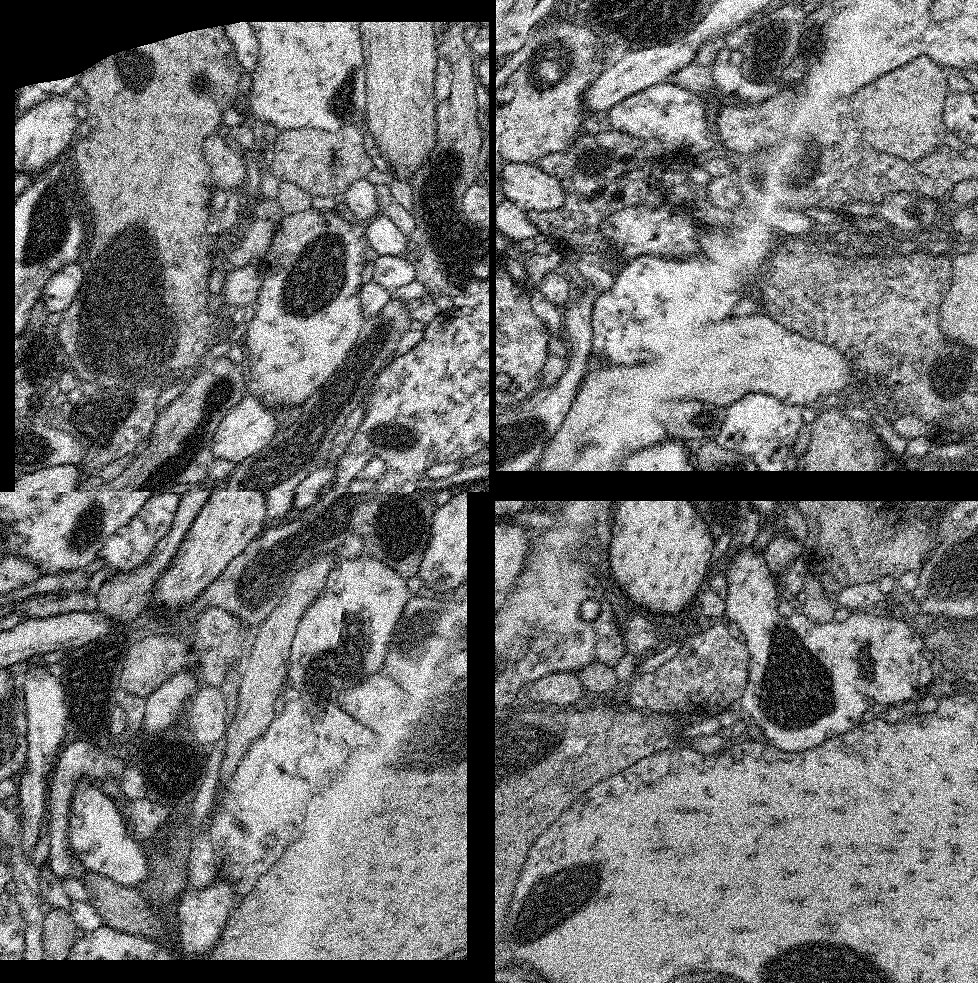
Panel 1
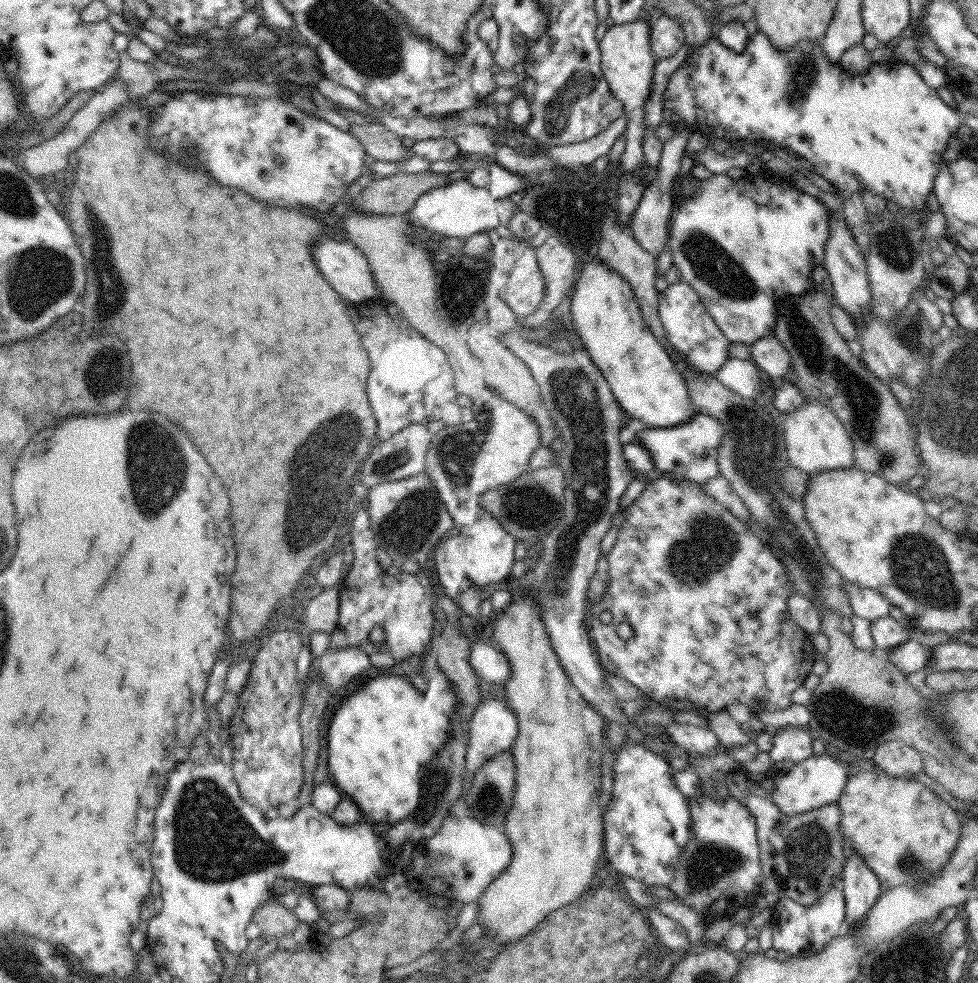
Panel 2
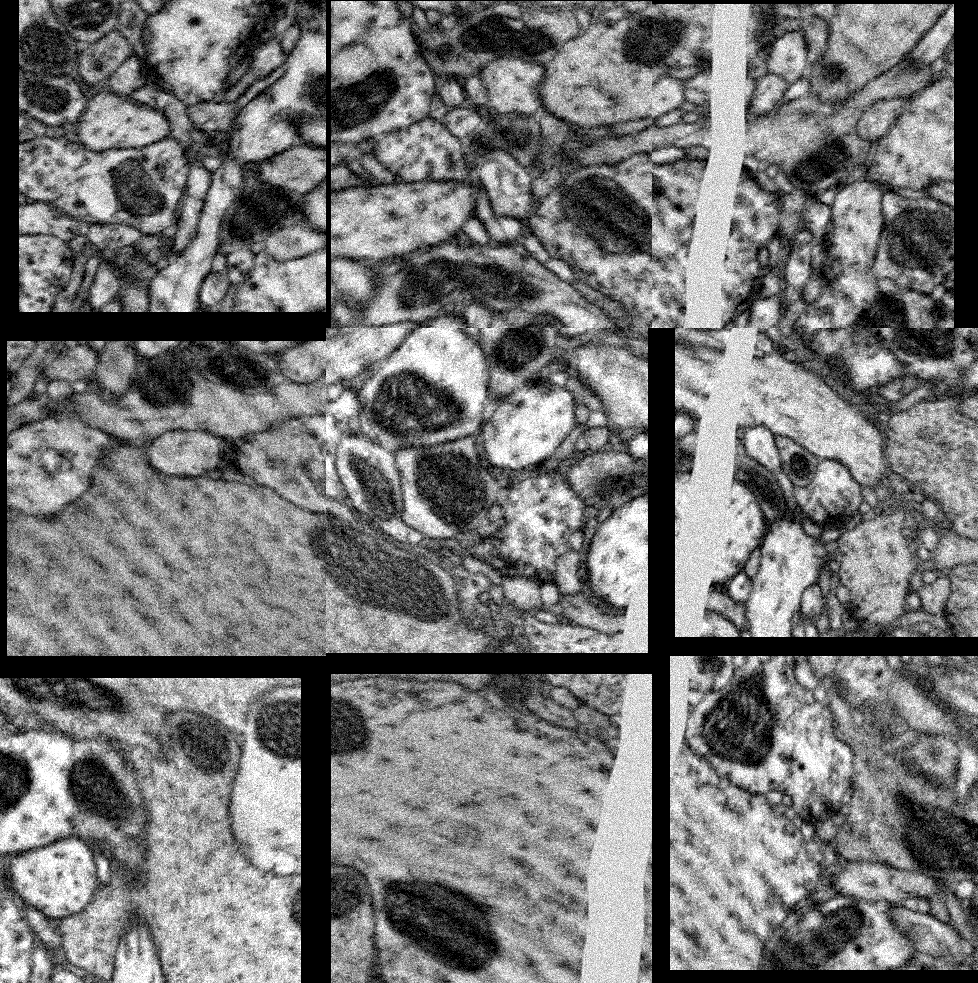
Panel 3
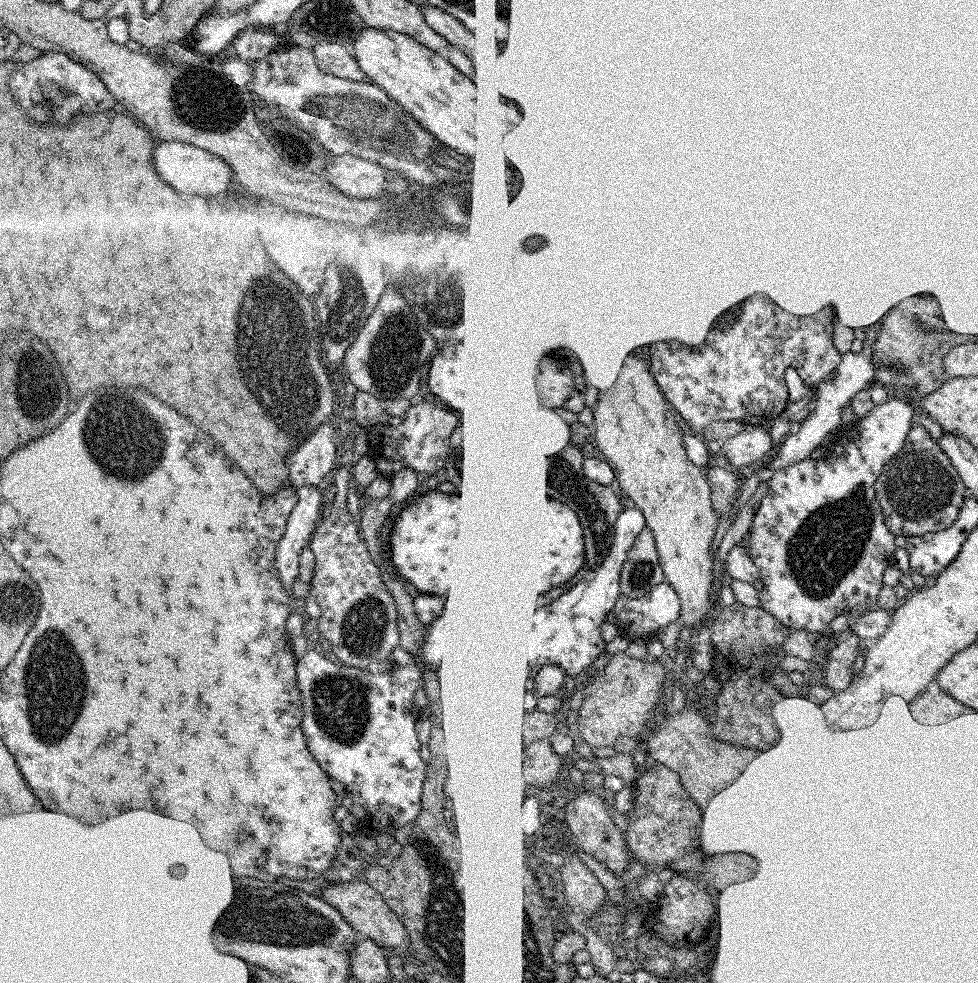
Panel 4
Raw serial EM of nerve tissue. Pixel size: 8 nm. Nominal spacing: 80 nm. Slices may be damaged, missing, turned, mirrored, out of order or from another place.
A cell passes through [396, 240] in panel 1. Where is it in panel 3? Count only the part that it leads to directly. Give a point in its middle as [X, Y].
[770, 89]

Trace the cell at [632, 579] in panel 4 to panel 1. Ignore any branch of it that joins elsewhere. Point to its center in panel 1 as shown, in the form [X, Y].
[687, 421]

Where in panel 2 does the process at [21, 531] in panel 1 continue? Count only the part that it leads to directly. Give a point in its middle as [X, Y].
[735, 242]

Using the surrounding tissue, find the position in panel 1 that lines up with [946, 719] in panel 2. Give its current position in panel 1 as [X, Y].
[425, 190]

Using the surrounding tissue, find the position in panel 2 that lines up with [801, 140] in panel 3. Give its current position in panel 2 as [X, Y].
[860, 698]

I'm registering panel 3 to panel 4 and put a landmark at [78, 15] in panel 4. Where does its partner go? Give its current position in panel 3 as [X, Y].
[17, 395]

